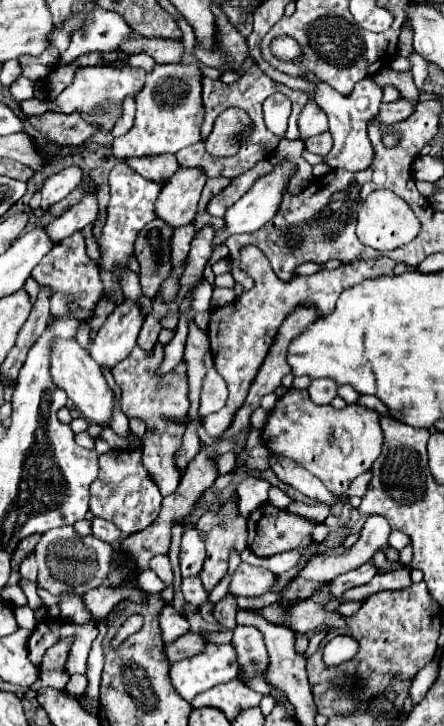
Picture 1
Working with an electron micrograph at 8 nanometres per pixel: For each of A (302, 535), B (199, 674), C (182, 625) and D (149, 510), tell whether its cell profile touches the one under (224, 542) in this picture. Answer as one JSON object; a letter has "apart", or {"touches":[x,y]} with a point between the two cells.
{"A":{"touches":[246,531]},"B":"apart","C":"apart","D":"apart"}

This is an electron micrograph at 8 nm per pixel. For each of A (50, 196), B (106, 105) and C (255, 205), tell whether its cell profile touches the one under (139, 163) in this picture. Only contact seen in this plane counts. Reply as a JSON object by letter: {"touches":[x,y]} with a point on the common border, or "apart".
{"A":"apart","B":"apart","C":"apart"}

